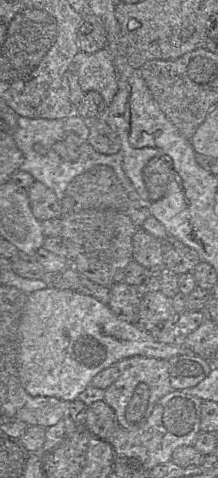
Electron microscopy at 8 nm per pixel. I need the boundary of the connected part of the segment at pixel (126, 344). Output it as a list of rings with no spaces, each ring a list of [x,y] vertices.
[[[49,287],[43,290],[34,291],[28,294],[27,301],[25,303],[21,321],[19,324],[19,351],[18,351],[18,372],[22,386],[26,392],[31,396],[45,396],[55,397],[57,399],[67,401],[69,403],[76,400],[80,393],[82,393],[90,384],[92,379],[104,369],[116,364],[122,359],[141,356],[146,358],[164,359],[168,360],[173,356],[183,354],[184,352],[192,352],[185,348],[181,341],[177,341],[173,344],[166,344],[158,342],[149,333],[149,331],[141,328],[135,323],[129,323],[120,320],[109,308],[108,304],[104,304],[96,298],[88,295],[81,294],[76,290],[62,290],[53,287]]]

